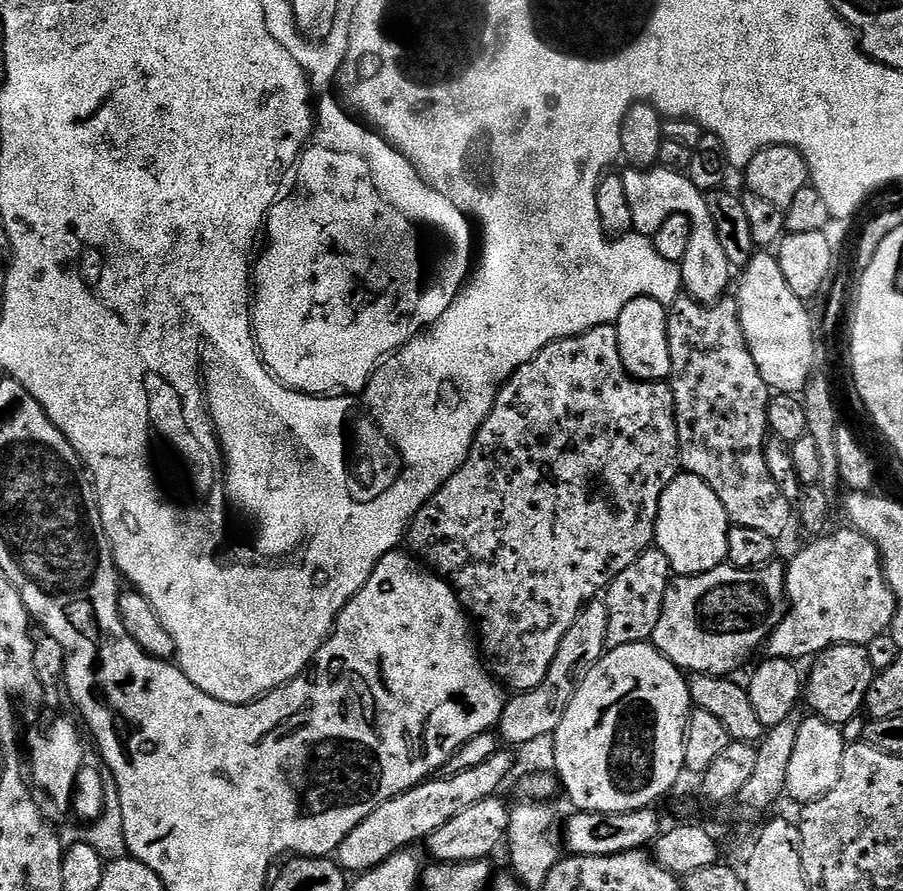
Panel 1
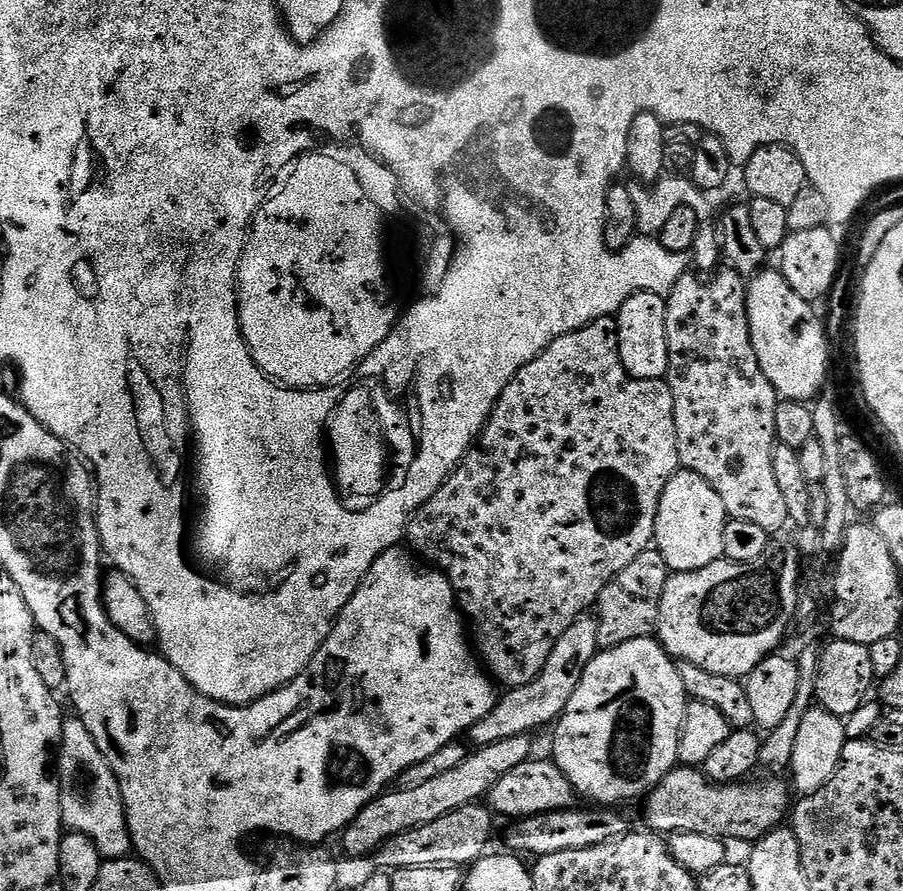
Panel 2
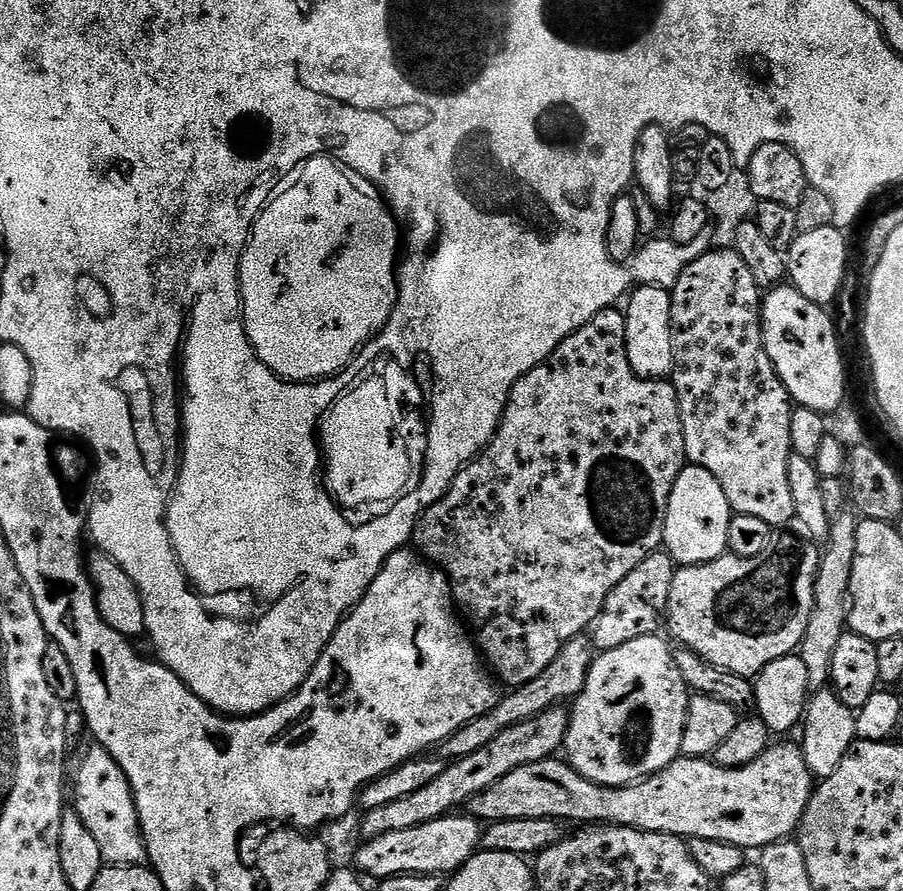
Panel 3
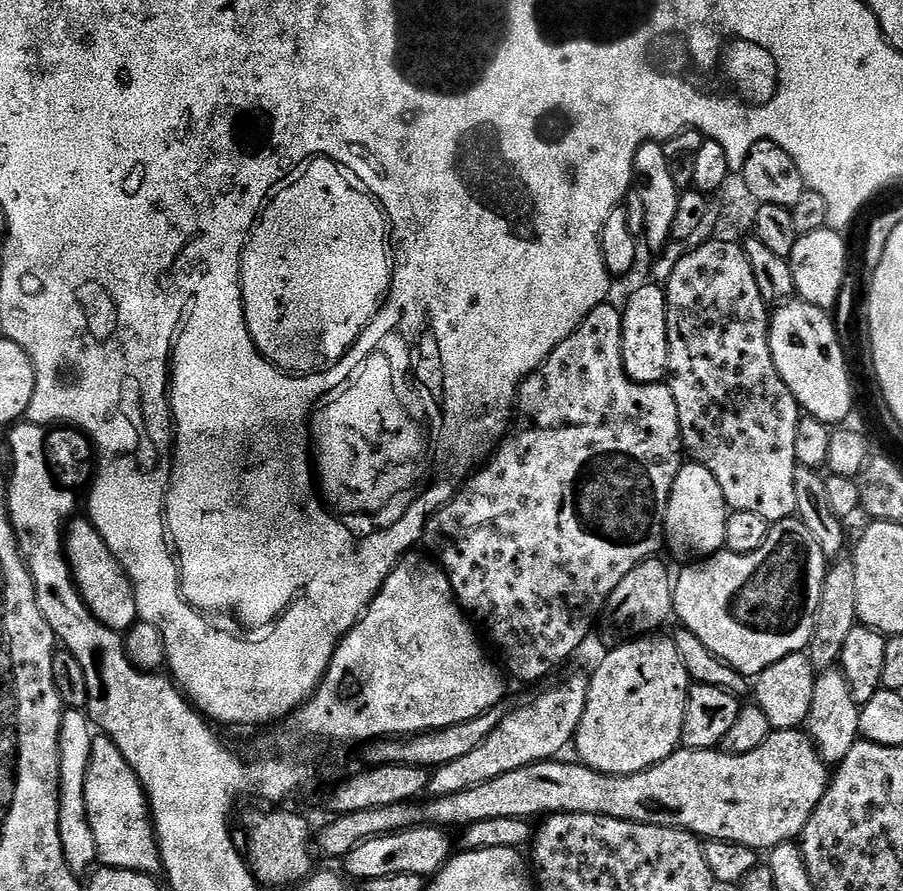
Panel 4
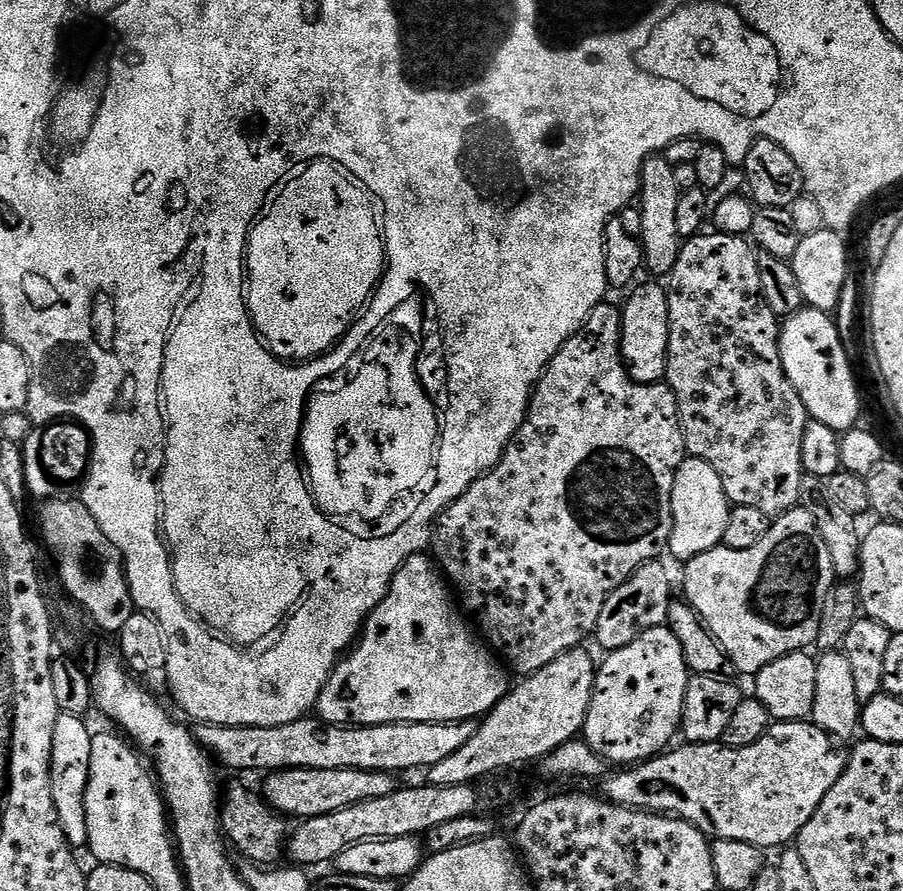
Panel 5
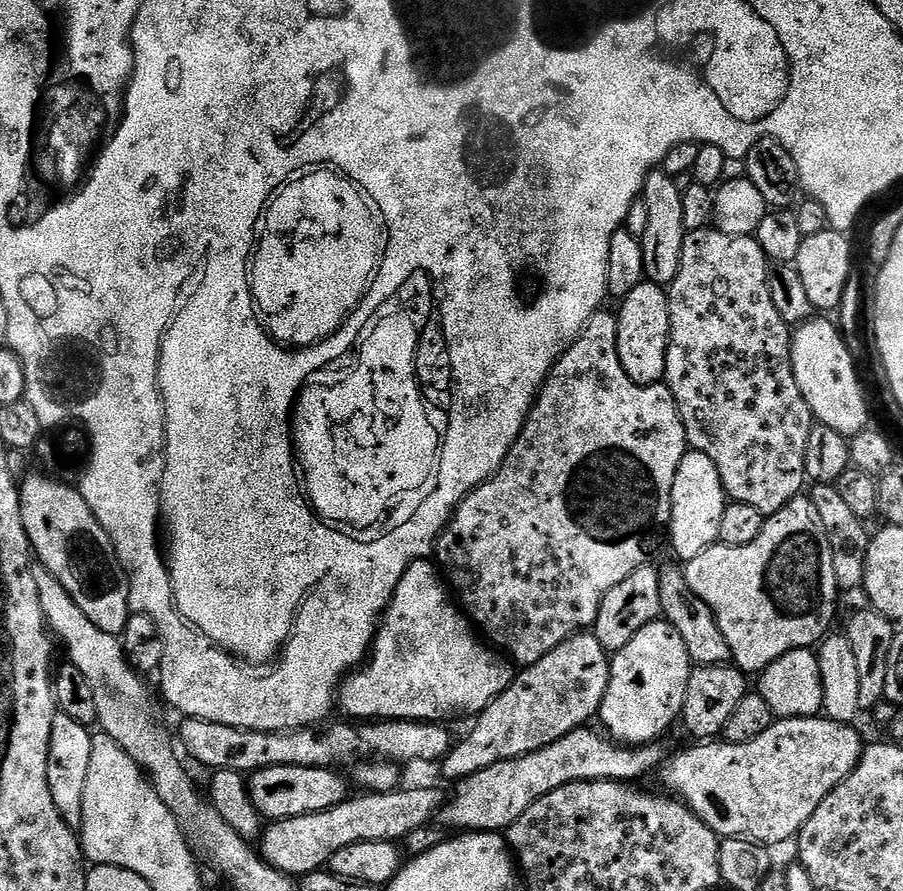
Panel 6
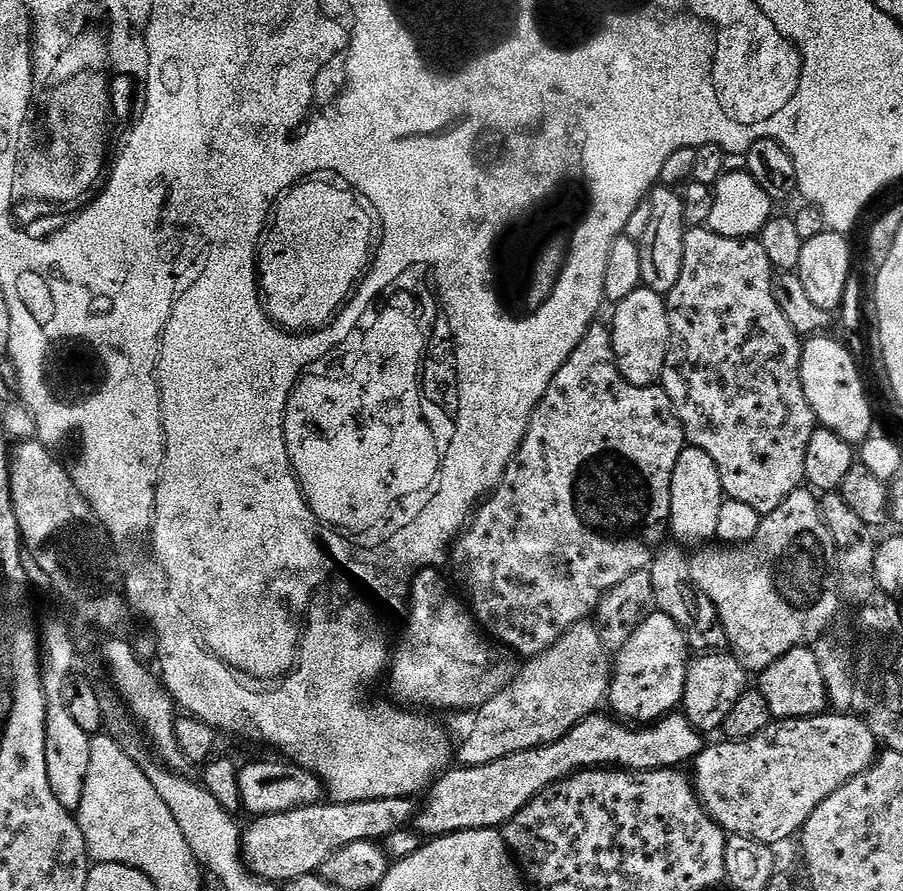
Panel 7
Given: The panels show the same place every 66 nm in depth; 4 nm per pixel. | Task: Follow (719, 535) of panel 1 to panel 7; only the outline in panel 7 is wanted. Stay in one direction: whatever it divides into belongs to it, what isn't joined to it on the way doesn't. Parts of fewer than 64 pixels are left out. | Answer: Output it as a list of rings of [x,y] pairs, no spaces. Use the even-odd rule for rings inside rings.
[[[685,447],[684,453],[674,466],[674,478],[670,490],[670,532],[681,545],[700,544],[712,540],[718,530],[718,510],[721,500],[725,499],[722,482],[718,478],[718,466],[706,450]]]

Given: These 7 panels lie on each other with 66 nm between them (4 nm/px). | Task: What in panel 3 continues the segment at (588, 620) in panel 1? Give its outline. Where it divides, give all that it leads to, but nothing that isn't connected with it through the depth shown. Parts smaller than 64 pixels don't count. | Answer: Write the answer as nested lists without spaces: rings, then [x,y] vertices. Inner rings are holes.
[[[587,635],[575,636],[573,640],[566,642],[566,646],[562,646],[558,658],[554,658],[554,662],[550,662],[550,666],[546,666],[546,670],[542,670],[542,674],[538,674],[534,682],[526,682],[505,691],[508,693],[505,696],[503,693],[497,699],[496,705],[486,714],[482,714],[482,718],[474,718],[466,722],[466,726],[450,734],[444,743],[439,745],[439,755],[451,762],[466,758],[470,754],[478,754],[478,750],[482,750],[482,746],[490,746],[490,742],[494,742],[494,738],[498,738],[502,730],[510,730],[510,726],[518,726],[518,722],[526,722],[546,710],[563,705],[565,702],[575,701],[586,686],[586,678],[592,668],[593,659],[594,649],[591,639]]]

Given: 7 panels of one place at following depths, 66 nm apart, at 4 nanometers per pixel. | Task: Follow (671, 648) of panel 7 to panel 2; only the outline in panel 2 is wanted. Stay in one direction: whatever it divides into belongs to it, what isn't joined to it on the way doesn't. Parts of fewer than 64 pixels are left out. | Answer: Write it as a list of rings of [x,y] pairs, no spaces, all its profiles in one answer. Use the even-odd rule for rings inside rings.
[[[647,636],[622,642],[622,646],[606,648],[596,653],[594,662],[586,666],[570,706],[554,725],[558,751],[554,763],[570,778],[572,787],[585,801],[596,806],[624,806],[627,800],[647,797],[652,787],[678,764],[678,738],[686,714],[689,696],[676,669],[677,661],[668,655],[659,639]]]

